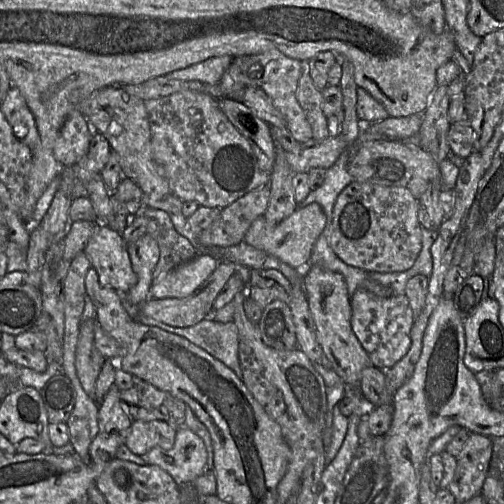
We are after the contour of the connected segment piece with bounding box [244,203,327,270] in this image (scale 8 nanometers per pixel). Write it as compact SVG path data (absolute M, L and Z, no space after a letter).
M311 203L307 207L297 208L292 215L275 226L266 224L263 216L257 218L247 231L244 242L299 270L307 267L313 246L323 233L326 223L327 217L322 207Z

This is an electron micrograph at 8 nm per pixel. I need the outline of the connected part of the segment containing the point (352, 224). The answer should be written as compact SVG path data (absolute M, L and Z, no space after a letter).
M352 182L336 199L329 245L349 266L367 272L403 272L412 267L421 250L418 209L418 200L406 188Z

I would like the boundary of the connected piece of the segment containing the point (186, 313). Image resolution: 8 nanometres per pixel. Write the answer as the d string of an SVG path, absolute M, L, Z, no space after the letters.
M220 261L215 271L191 295L185 298L149 298L140 307L142 315L173 327L191 327L211 315L213 302L238 271L238 265Z

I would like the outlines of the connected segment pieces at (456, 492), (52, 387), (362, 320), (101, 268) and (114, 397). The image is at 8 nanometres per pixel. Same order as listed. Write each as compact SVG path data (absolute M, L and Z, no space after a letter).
M470 433L460 454L454 477L448 485L457 503L468 501L482 492L493 455L493 440L485 435Z
M60 370L39 390L50 423L67 423L76 401L76 391L69 377Z
M358 290L350 296L351 326L373 367L386 370L394 366L408 352L414 315L406 295L377 296Z
M97 223L84 252L102 285L128 292L137 283L127 245L119 232L108 225Z
M114 385L99 401L99 432L125 435L129 431L133 420L122 407L120 393L121 391Z

